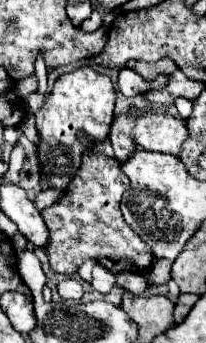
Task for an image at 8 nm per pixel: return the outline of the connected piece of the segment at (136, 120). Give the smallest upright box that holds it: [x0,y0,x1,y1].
[111,108,189,162]

